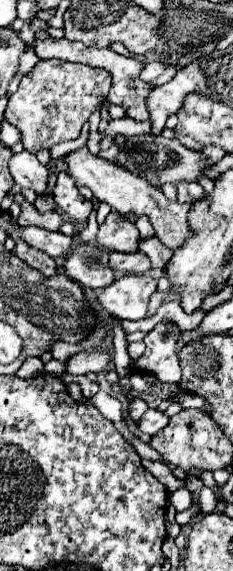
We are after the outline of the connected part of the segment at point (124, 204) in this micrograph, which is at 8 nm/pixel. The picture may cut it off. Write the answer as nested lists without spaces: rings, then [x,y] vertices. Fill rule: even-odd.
[[[87,147],[71,151],[67,157],[63,157],[63,163],[67,167],[67,173],[73,175],[73,179],[79,185],[89,187],[97,201],[109,203],[115,211],[119,211],[125,217],[127,217],[127,213],[135,213],[137,217],[147,215],[151,219],[153,227],[155,227],[155,235],[161,239],[161,243],[165,247],[169,247],[171,251],[177,251],[177,249],[183,247],[183,243],[189,235],[189,223],[187,223],[189,205],[169,203],[159,187],[153,187],[149,181],[139,179],[139,175],[133,175],[131,171],[127,171],[125,167],[121,167],[117,163],[111,163],[103,157],[91,155]],[[127,181],[129,181],[129,187],[125,187]]]

